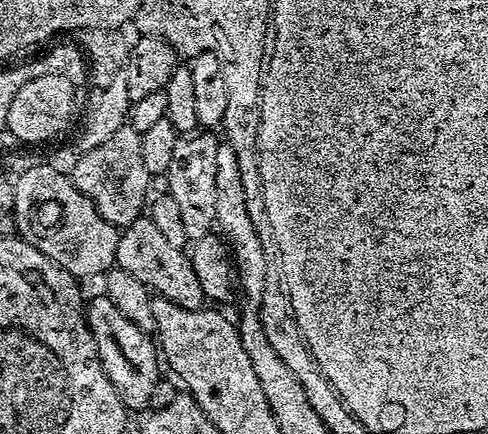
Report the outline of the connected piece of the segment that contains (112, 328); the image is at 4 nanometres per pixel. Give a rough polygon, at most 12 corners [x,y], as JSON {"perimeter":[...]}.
{"perimeter":[[107,294],[86,315],[132,410],[160,384],[157,341]]}

